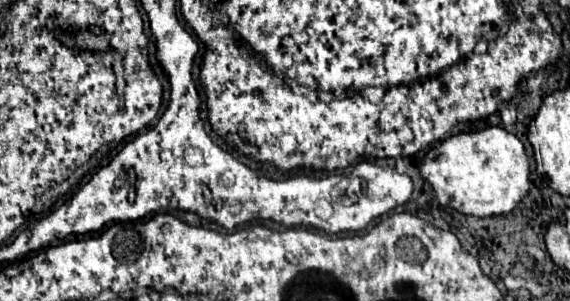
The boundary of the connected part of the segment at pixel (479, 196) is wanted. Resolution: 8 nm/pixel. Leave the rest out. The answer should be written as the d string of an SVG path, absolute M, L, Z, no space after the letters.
M486 127L448 137L424 157L420 173L430 183L440 205L474 217L510 213L530 187L524 145L502 127Z

